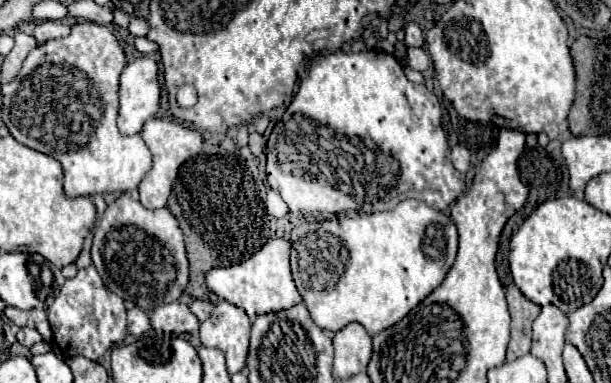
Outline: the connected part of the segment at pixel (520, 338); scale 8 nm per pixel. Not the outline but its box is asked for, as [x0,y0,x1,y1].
[507,284,541,360]

